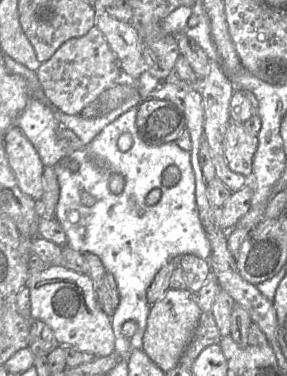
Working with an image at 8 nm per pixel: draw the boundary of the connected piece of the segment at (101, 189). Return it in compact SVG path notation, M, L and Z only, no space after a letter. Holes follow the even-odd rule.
M30 97L17 119L18 127L34 146L44 166L53 167L66 157L80 164L74 178L67 180L57 177L59 197L61 185L62 190L55 219L66 233L67 245L81 253L98 256L116 280L120 302L110 318L115 336L115 352L121 357L128 357L132 349L143 347L143 336L151 308L147 301L147 291L157 272L165 264L177 261L184 254L193 254L207 261L211 256L211 245L196 204L190 152L180 148L176 142L146 144L138 133L137 112L138 106L132 107L104 127L85 148L72 153L68 153L58 144L56 132L60 123L47 104ZM122 134L129 134L132 138L132 146L126 152L118 148L118 139ZM169 166L176 166L180 171L179 181L171 187L162 182L163 173ZM112 174L119 174L124 178L125 185L121 194L114 194L109 188ZM81 191L96 198L92 206L83 207L81 196L77 195ZM70 210L79 212L78 222L73 223L68 219ZM128 320L137 323L137 330L130 339L122 333L122 325Z

